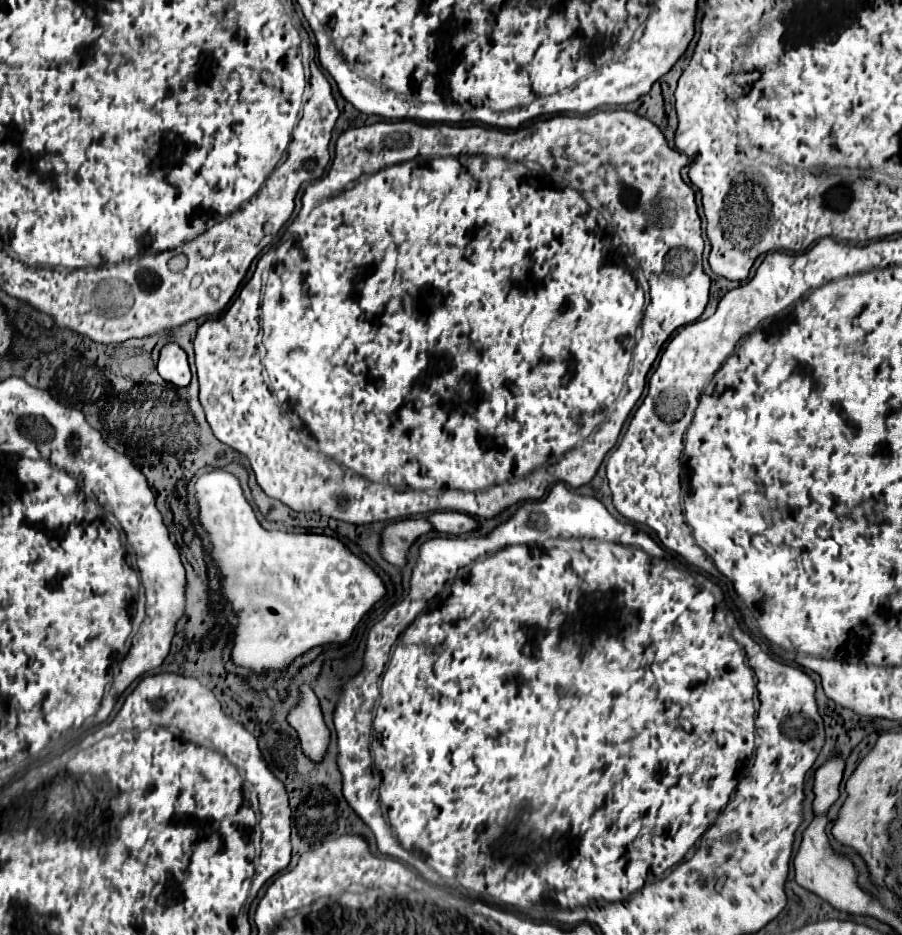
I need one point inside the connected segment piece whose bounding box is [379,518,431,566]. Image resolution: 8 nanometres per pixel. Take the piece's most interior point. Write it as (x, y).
(395, 539)

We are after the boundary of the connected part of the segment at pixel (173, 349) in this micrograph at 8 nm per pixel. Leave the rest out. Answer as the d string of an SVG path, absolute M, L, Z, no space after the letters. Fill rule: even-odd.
M167 344L161 350L159 362L157 362L157 370L159 370L161 378L165 382L169 382L169 384L189 386L189 382L191 382L191 370L189 370L187 354L177 344Z

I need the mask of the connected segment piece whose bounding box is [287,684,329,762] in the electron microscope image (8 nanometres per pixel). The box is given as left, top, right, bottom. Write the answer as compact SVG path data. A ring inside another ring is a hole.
M309 684L299 686L299 702L289 710L287 722L299 732L303 752L319 762L329 744L329 730L323 722L319 700Z

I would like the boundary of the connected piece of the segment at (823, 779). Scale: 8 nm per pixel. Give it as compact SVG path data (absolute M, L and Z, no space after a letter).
M831 758L815 772L815 802L813 810L817 816L827 816L829 808L839 800L839 784L843 778L845 762L841 758Z

